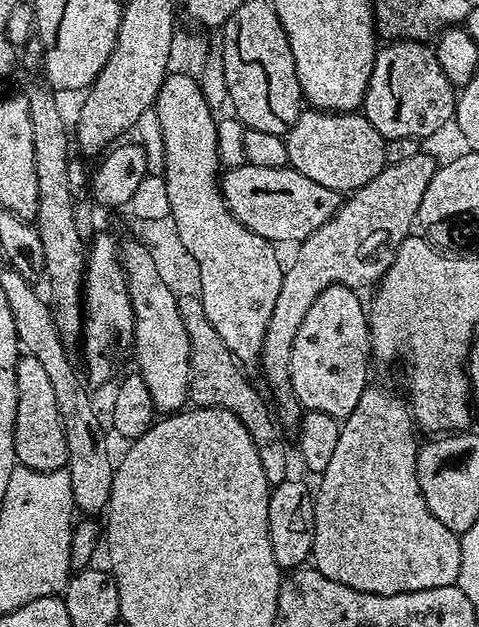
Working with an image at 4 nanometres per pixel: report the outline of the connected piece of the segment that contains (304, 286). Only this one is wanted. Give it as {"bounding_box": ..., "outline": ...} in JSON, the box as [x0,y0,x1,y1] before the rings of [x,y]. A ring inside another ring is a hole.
{"bounding_box":[257,150,436,433],"outline":[[[423,150],[413,154],[413,158],[405,162],[388,164],[381,170],[381,174],[377,174],[377,178],[373,178],[373,182],[365,182],[365,186],[350,193],[333,216],[323,226],[313,230],[313,234],[309,234],[309,238],[305,238],[294,249],[295,257],[291,264],[289,260],[283,270],[281,290],[277,293],[273,312],[269,314],[269,326],[265,330],[257,361],[257,368],[263,371],[269,396],[271,391],[273,415],[284,433],[298,433],[299,421],[305,411],[293,394],[289,374],[293,338],[297,338],[297,326],[301,326],[305,310],[309,310],[317,294],[321,294],[321,290],[325,290],[330,284],[363,290],[366,284],[374,285],[382,279],[388,266],[395,260],[395,252],[401,242],[412,235],[421,198],[436,167],[434,156]]]}

